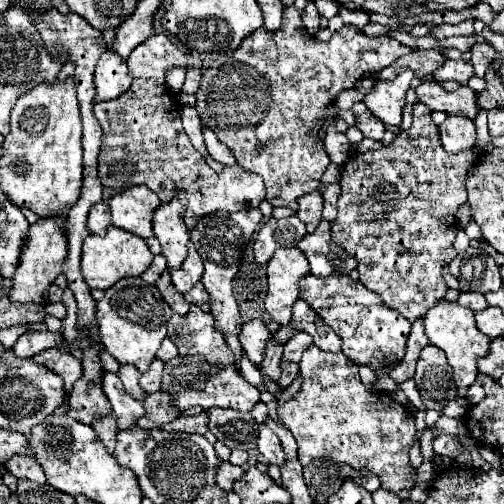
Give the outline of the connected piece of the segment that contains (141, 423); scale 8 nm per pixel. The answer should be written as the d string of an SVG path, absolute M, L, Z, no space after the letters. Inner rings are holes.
M153 392L153 394L147 394L141 404L145 408L145 416L141 416L135 426L143 428L143 430L151 430L151 428L161 428L163 424L175 420L179 416L179 412L171 410L169 408L169 402L171 402L171 396L165 394L165 392Z

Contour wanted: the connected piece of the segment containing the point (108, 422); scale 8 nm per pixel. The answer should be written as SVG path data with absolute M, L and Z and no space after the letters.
M103 414L103 416L95 416L93 420L93 430L97 432L101 444L105 446L105 450L111 454L113 448L115 448L115 434L117 434L117 424L115 424L115 418L109 414Z

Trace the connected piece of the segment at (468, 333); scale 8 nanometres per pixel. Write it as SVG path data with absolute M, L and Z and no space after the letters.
M439 300L433 308L429 308L423 314L423 326L425 334L431 340L431 344L439 346L447 354L447 362L453 368L453 380L457 384L457 394L467 396L467 388L475 382L477 378L477 358L487 354L491 338L481 334L475 326L473 312L469 308L463 308L459 302L449 302L449 300Z

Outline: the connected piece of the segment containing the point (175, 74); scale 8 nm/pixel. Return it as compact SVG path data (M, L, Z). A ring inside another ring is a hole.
M179 66L169 68L165 72L165 86L173 92L179 92L183 86L183 80L185 80L185 72L187 72L187 68L179 68Z

